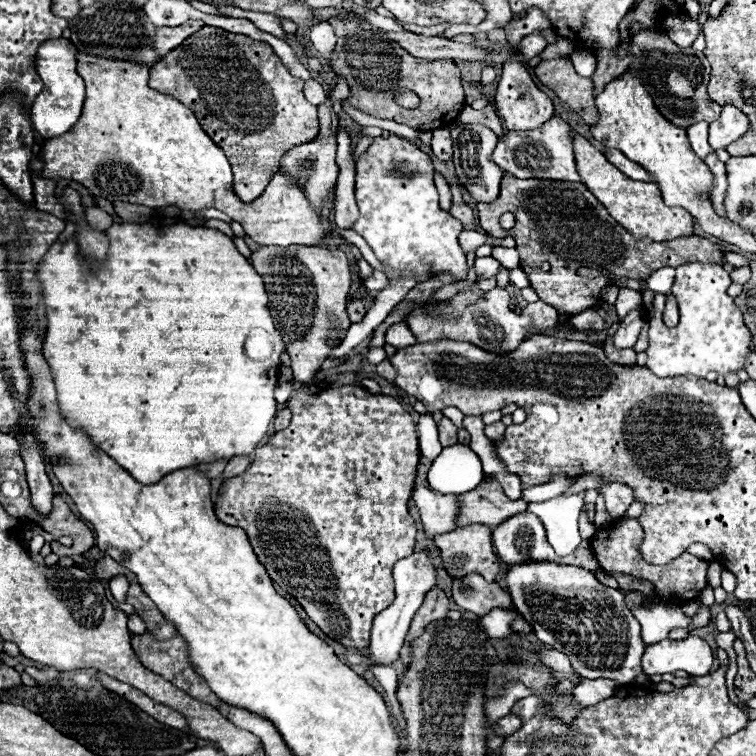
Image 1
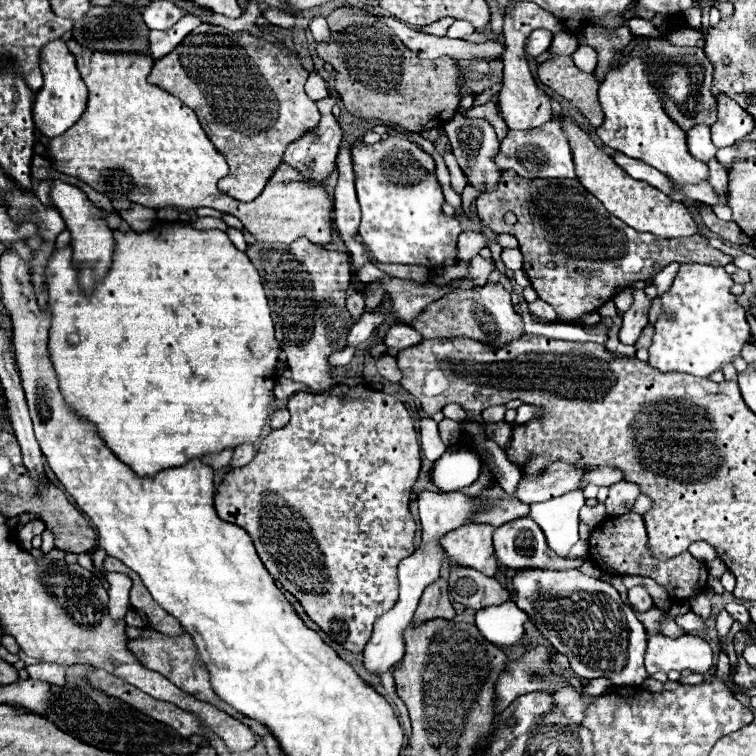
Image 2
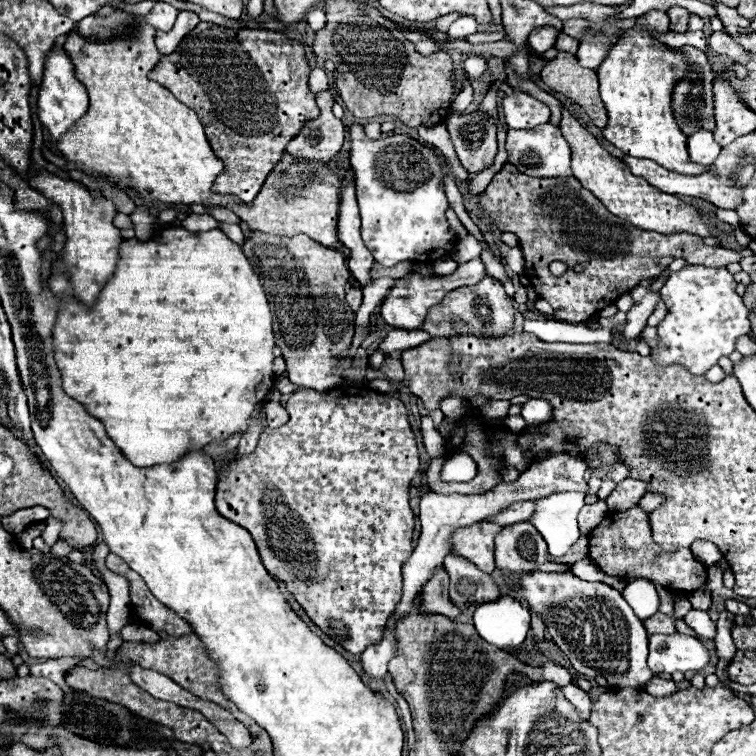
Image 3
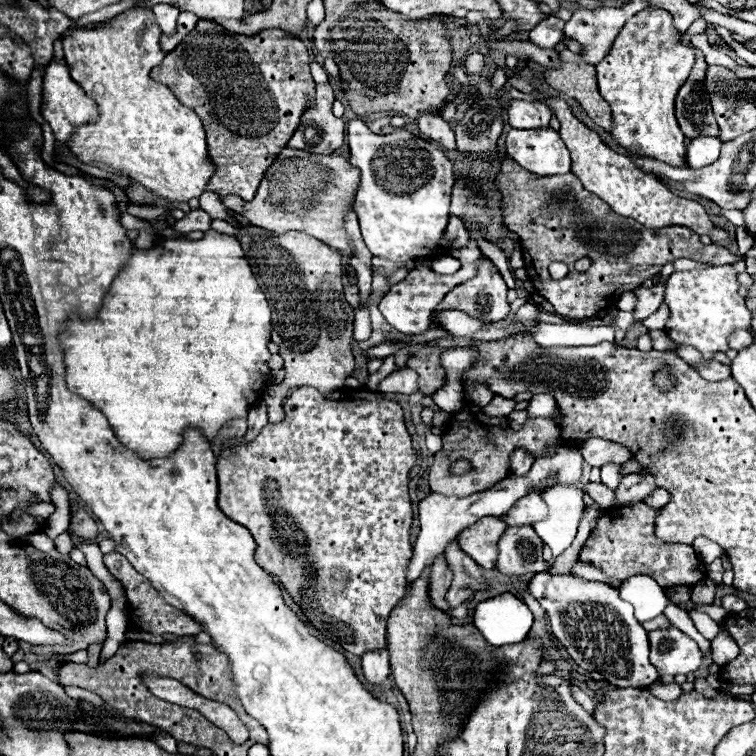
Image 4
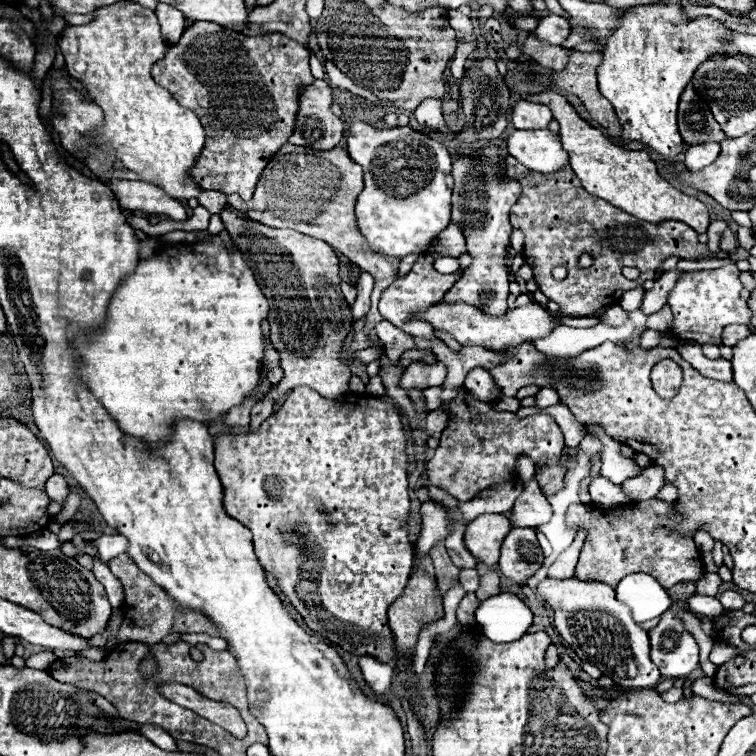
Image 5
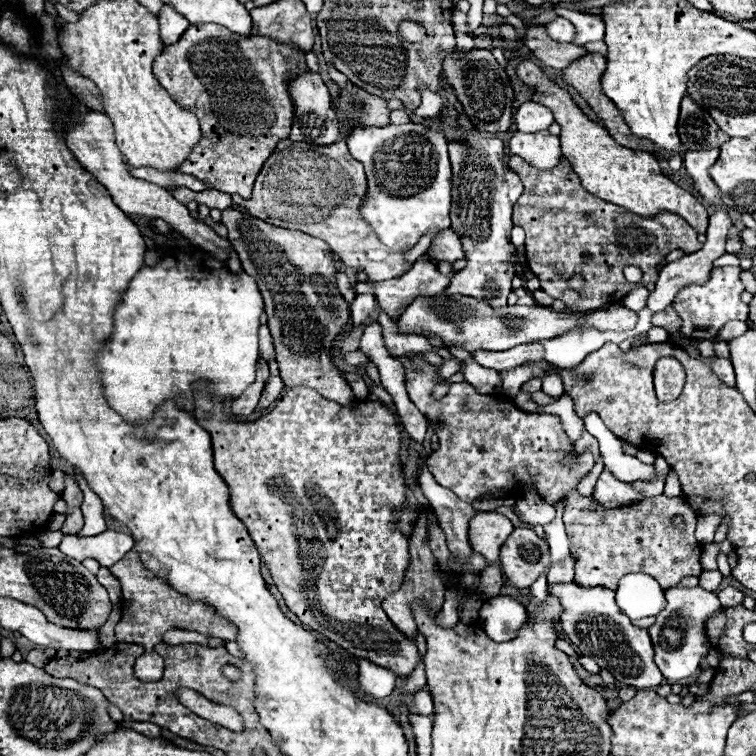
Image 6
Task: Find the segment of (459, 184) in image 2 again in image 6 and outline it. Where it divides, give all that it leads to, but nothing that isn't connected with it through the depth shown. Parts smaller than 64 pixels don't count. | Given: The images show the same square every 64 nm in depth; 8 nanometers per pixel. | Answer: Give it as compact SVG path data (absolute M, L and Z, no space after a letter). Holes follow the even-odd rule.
M420 86L418 90L420 90L420 96L422 96L422 104L420 104L420 108L414 110L414 114L420 116L420 118L436 118L436 116L440 116L442 98L436 92L432 92L428 86Z

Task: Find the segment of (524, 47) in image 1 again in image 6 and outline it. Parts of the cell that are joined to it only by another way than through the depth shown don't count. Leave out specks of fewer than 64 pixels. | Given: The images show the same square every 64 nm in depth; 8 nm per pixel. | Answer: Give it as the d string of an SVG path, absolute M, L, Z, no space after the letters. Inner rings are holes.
M558 18L550 24L544 24L548 28L548 34L554 38L554 40L560 40L560 42L572 42L574 36L576 36L576 28L570 20L566 18Z

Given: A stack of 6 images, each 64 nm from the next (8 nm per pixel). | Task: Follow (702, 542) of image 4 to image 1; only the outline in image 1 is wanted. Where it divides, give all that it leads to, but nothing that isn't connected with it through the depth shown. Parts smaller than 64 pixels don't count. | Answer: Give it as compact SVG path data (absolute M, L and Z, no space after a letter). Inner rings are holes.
M694 542L688 546L688 552L698 556L698 558L704 558L704 560L714 560L714 554L710 552L710 548L706 544L700 544L700 542Z

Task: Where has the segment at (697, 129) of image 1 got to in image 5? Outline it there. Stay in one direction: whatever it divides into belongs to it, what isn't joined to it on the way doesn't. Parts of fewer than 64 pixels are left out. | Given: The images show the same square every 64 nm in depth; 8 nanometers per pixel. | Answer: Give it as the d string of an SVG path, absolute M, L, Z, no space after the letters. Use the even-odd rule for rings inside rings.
M698 144L698 146L690 146L686 150L686 168L690 172L698 172L702 168L706 168L708 164L712 164L720 154L720 144Z

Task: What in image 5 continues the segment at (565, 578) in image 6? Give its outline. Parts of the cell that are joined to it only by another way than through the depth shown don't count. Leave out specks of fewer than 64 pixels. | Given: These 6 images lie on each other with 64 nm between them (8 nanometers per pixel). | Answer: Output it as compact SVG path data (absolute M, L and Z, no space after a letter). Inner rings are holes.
M584 530L578 532L578 536L572 542L572 546L558 556L554 566L548 568L550 578L574 578L574 566L578 562L578 552L582 548L582 538L584 538Z

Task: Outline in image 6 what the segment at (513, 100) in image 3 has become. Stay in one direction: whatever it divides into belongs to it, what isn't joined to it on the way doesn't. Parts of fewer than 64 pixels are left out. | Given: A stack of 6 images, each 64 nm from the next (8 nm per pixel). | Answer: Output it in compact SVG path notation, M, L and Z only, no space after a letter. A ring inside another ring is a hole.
M526 102L518 108L514 120L520 132L540 132L550 128L550 124L554 122L554 116L550 110L540 110L538 104Z

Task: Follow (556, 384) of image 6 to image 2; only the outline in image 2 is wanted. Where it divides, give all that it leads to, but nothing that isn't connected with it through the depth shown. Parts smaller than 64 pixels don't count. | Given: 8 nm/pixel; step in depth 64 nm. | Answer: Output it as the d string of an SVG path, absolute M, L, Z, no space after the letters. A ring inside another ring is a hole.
M522 404L522 406L518 408L516 422L518 422L518 424L524 424L524 422L528 422L528 420L534 420L534 416L540 418L540 416L542 416L542 408L540 408L540 406L534 406L534 404Z

